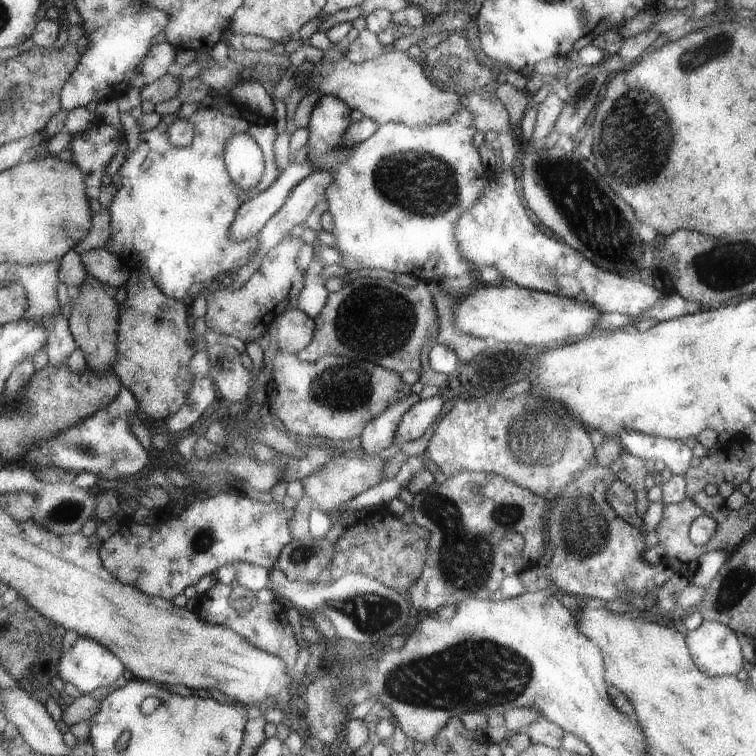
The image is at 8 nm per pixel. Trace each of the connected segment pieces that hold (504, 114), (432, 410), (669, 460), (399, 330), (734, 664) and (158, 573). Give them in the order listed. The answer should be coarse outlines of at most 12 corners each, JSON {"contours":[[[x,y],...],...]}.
{"contours":[[[484,92],[460,96],[476,131],[493,136],[509,110]],[[438,395],[411,405],[394,443],[415,442],[441,416]],[[620,430],[623,451],[685,474],[693,458],[684,441]],[[355,278],[297,356],[418,372],[432,285]],[[715,621],[685,632],[695,668],[737,674],[739,635]],[[227,494],[100,548],[123,584],[171,601],[248,562],[277,567],[293,509]]]}

